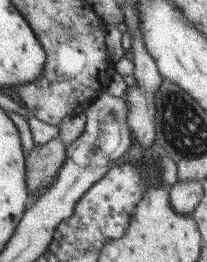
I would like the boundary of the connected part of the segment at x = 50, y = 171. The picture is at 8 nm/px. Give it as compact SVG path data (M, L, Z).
M60 137L50 143L33 147L28 156L27 173L29 190L32 193L50 188L54 182L52 178L56 179L65 166L68 157L67 148L68 145Z

